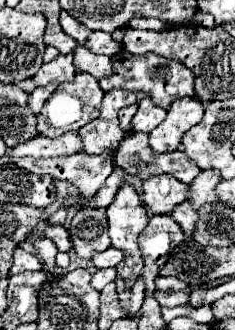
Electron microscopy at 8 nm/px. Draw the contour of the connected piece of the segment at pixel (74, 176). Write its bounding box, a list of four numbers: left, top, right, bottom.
[17,151,113,201]

